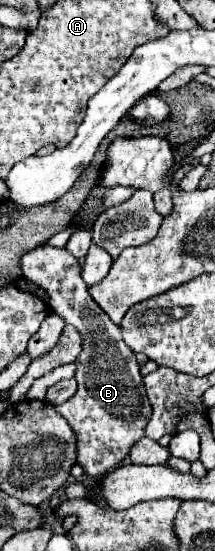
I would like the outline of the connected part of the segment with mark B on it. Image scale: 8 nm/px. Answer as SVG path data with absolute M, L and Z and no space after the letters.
M37 246L29 250L21 256L21 272L29 282L41 286L49 294L51 310L67 324L75 326L83 336L85 346L75 362L79 390L73 398L55 406L55 410L77 434L77 464L97 486L101 476L117 468L127 458L129 448L145 436L145 424L151 416L151 404L135 352L123 342L121 328L93 302L87 284L81 278L79 262L65 248Z

